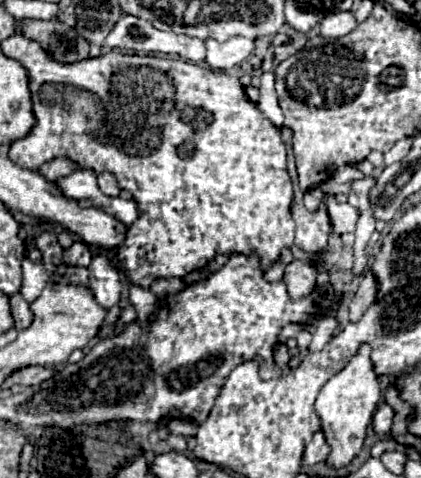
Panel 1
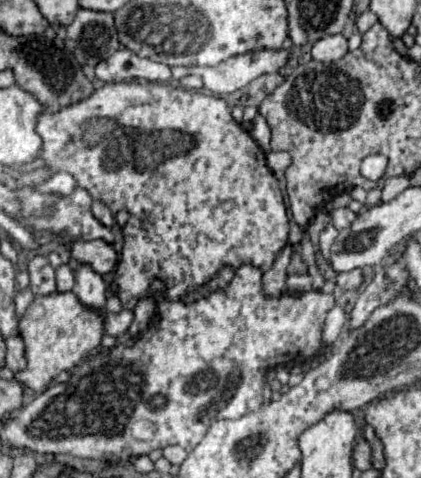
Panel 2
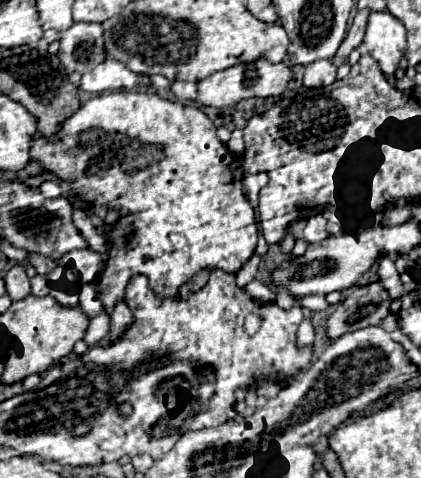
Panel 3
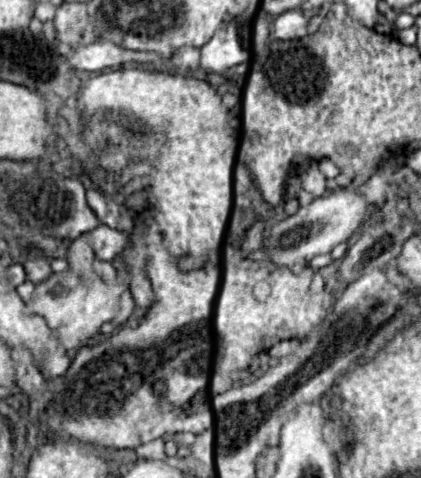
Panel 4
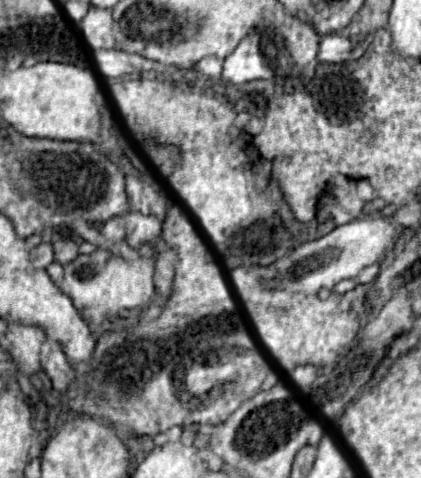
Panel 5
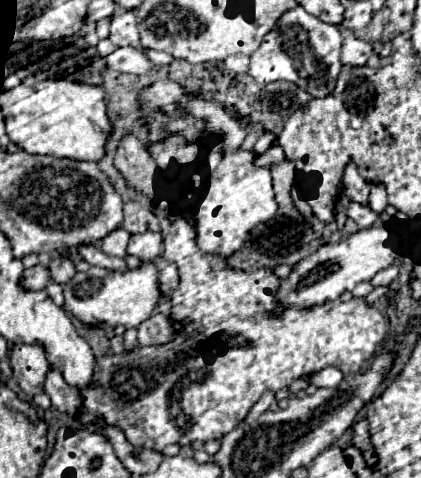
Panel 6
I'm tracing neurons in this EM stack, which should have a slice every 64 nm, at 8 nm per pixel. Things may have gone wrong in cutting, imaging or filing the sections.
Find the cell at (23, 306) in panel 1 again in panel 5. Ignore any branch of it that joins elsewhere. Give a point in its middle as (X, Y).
(60, 369)

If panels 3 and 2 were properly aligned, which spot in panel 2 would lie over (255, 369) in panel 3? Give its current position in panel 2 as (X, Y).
(288, 353)

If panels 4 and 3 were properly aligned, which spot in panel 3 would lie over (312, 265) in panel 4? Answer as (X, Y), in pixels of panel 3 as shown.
(302, 306)

